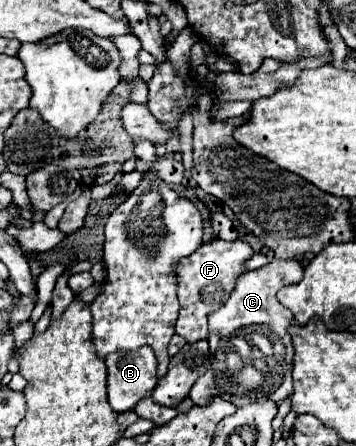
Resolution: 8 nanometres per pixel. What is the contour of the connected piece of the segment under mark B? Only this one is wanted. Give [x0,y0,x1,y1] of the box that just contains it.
[105,346,157,412]

